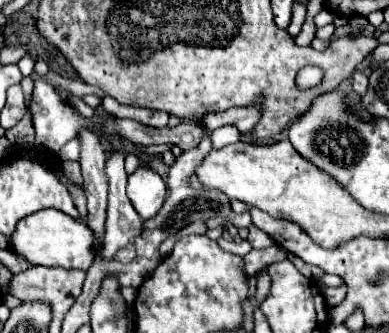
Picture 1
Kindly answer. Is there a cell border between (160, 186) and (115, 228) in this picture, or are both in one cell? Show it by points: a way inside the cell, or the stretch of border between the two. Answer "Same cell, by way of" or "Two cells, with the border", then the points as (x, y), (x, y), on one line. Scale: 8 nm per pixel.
Two cells, with the border (128, 174), (126, 193), (136, 213), (143, 220)

